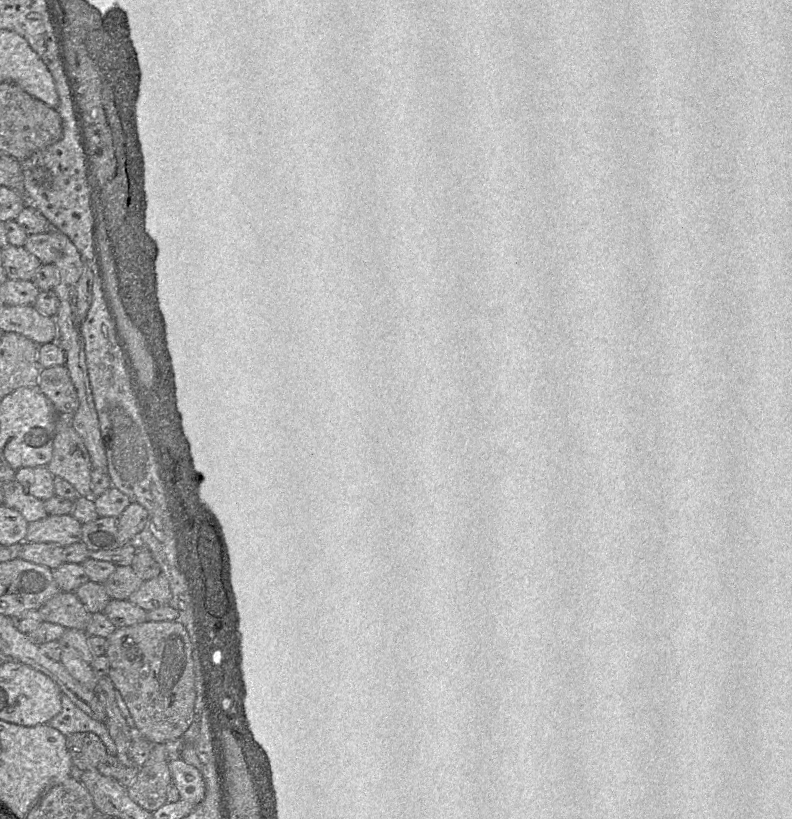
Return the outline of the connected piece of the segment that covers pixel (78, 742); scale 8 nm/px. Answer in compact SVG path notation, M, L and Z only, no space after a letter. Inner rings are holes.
M91 732L67 736L67 748L76 771L95 770L107 751L100 738Z

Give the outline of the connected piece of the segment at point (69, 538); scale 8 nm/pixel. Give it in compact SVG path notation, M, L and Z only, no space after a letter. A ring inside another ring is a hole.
M71 514L47 515L28 523L26 542L51 542L62 547L81 542L82 524Z

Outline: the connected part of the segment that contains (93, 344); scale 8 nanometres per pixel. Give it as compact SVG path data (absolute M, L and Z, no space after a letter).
M96 265L94 267L91 304L80 325L80 334L106 454L107 473L112 486L125 494L130 502L140 504L147 511L147 519L137 536L137 543L144 545L150 551L161 574L167 579L171 592L169 605L177 610L176 620L185 627L190 643L197 644L188 585L176 562L173 527L166 507L159 469L133 394L131 373L102 295Z

